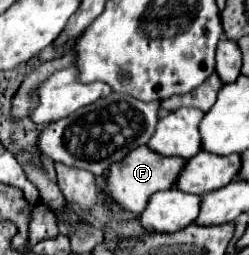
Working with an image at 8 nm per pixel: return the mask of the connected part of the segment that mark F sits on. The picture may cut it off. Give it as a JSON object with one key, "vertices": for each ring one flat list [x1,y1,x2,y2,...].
{"vertices":[[142,145,140,149,134,149,128,157,124,157,124,161,110,165,110,169,106,171,106,195,110,195,116,203,124,205,124,209,132,213,142,213,156,191,164,191,176,185,176,179,184,165,186,159,182,157,166,157,152,151,148,145]]}

